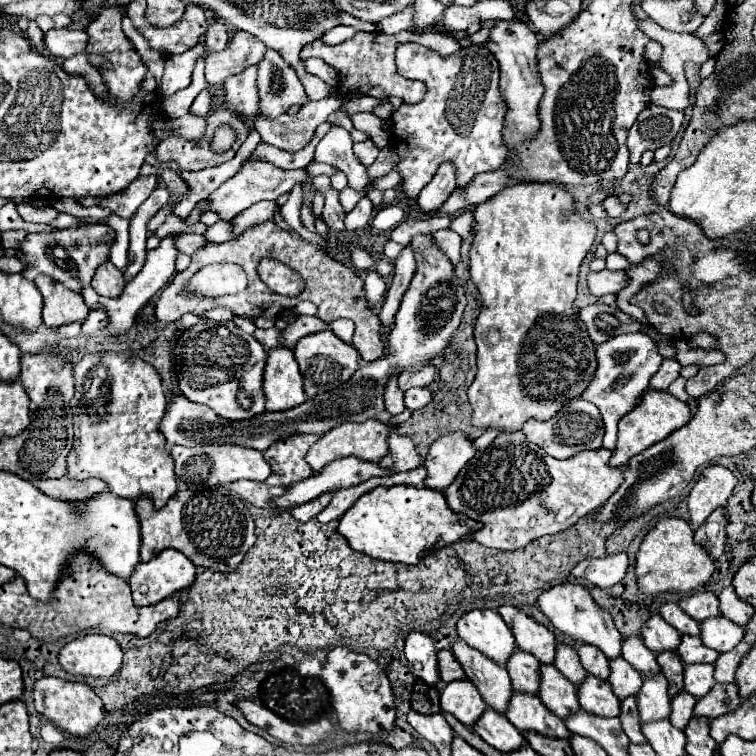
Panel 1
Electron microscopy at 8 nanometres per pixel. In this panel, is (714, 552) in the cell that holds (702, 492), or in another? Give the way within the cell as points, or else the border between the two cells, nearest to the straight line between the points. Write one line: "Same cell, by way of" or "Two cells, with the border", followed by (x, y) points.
Two cells, with the border (694, 529), (698, 529), (714, 510), (725, 507)

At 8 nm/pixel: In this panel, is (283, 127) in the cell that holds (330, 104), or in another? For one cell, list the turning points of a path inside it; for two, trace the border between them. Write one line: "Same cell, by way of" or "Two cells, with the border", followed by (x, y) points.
Same cell, by way of (310, 122)

